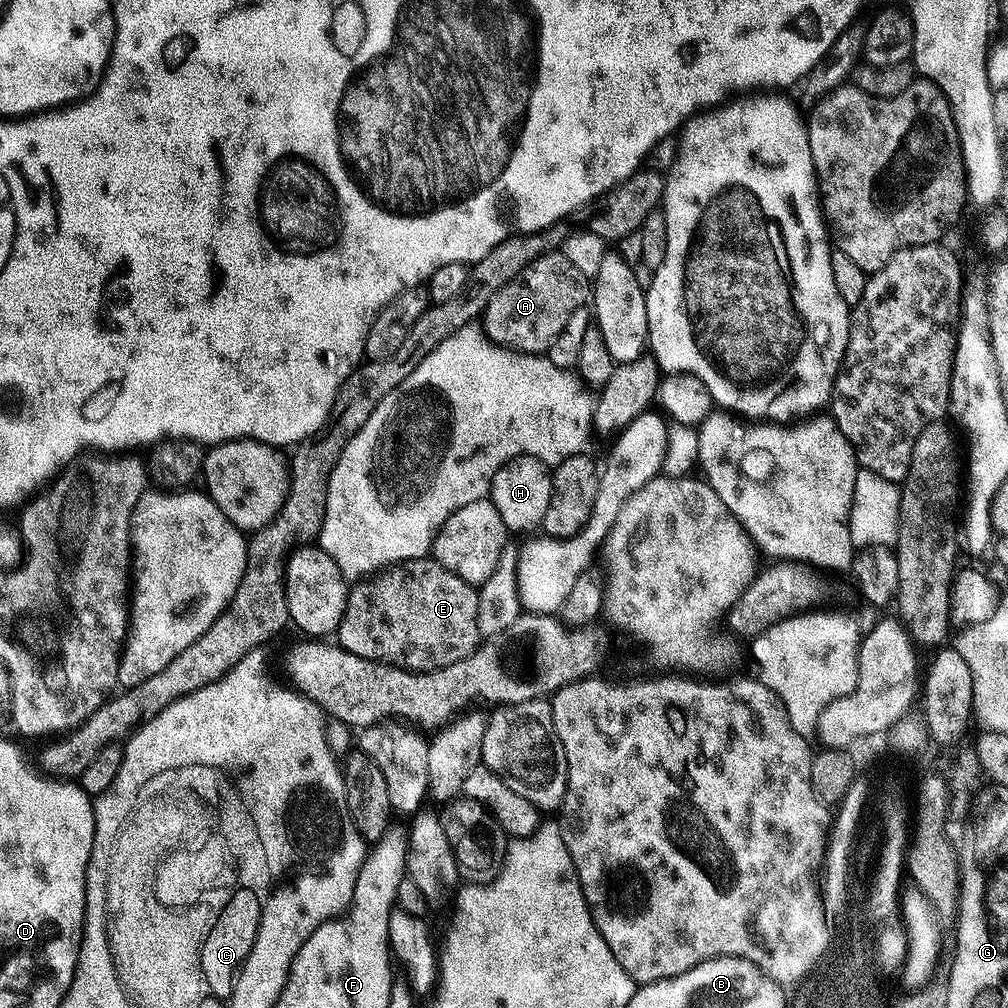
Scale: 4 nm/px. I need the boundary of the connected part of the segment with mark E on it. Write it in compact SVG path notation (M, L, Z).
M408 560L351 585L338 629L338 643L358 658L407 668L409 672L432 672L435 668L445 668L469 656L482 643L478 626L479 597L480 593L473 584L458 578L458 574L446 570L446 566L436 560Z

